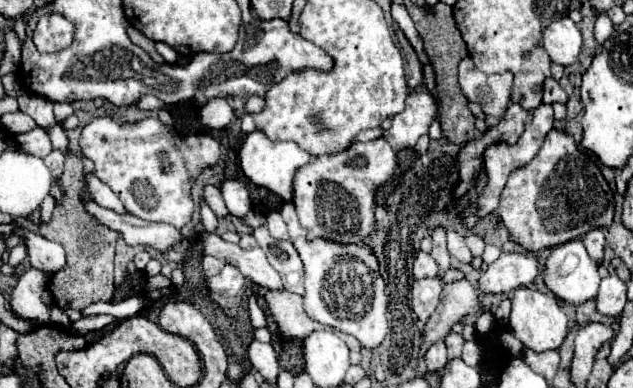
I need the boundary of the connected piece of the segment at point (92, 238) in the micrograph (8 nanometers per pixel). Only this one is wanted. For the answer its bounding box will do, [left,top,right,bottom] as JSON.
[18,152,118,310]

